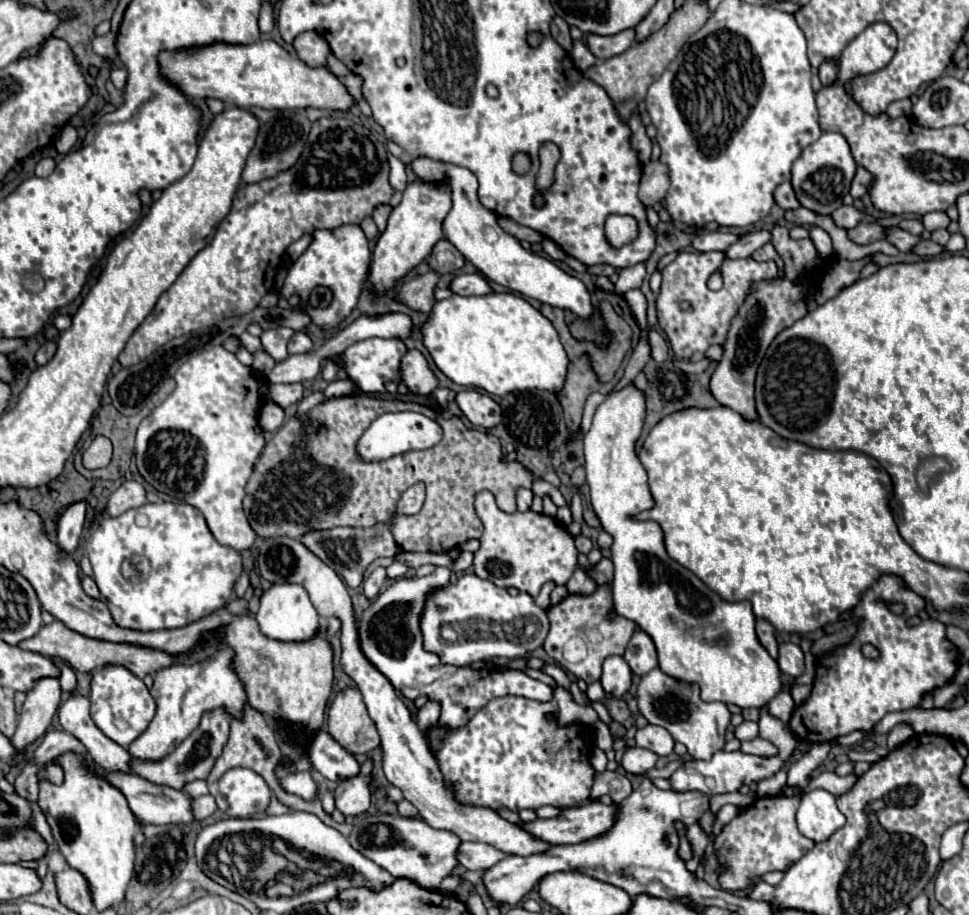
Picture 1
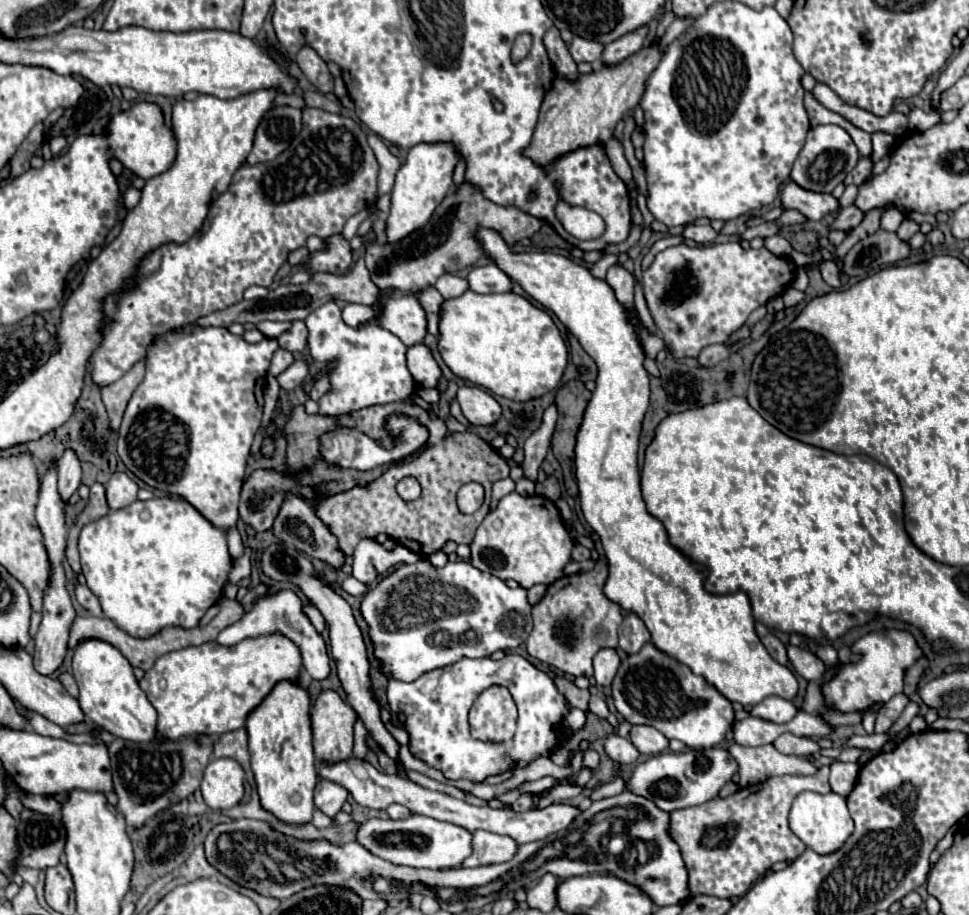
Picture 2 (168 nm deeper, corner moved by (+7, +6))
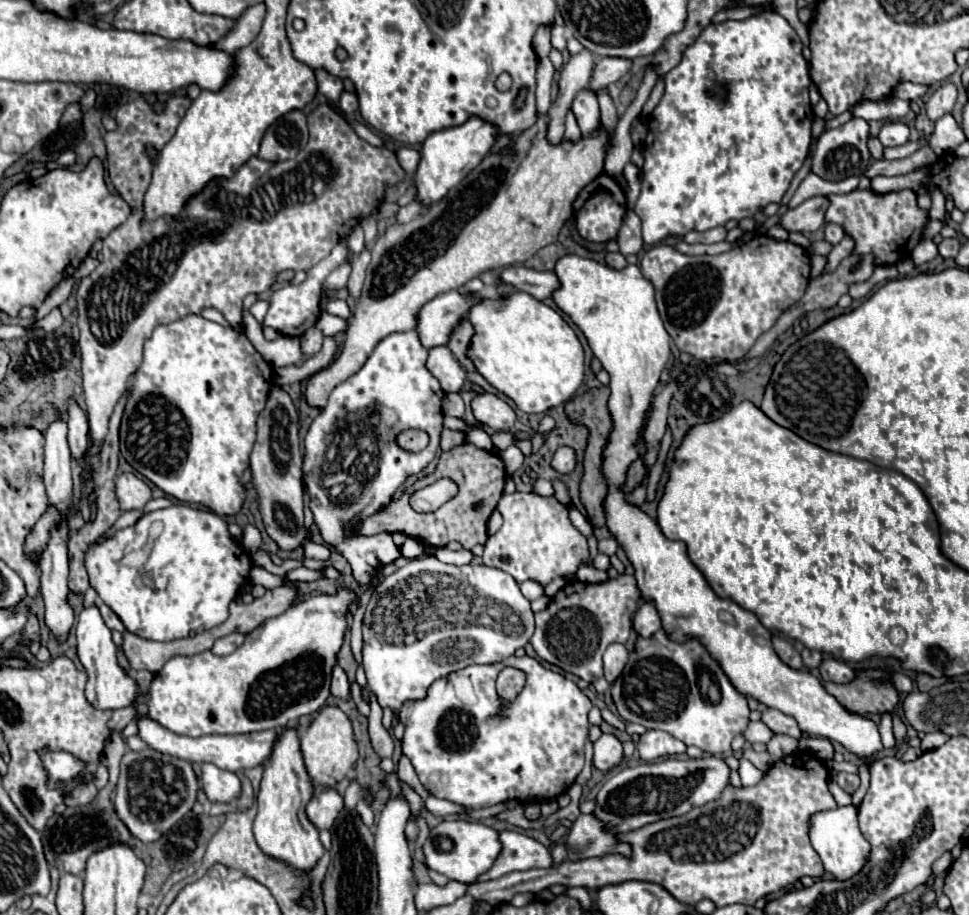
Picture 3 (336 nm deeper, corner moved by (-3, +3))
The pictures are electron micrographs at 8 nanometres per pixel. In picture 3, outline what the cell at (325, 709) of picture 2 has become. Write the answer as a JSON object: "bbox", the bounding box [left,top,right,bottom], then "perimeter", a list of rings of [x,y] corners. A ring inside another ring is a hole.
{"bbox":[300,707,358,787],"perimeter":[[[338,707],[320,709],[316,721],[308,727],[306,733],[300,735],[300,749],[312,783],[322,787],[334,787],[338,781],[342,781],[348,775],[352,763],[358,759],[358,749],[352,735],[350,719]]]}

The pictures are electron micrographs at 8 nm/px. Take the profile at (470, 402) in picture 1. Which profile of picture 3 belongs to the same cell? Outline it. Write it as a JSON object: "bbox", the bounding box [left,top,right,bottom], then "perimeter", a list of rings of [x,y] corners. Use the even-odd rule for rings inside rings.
{"bbox":[472,393,516,431],"perimeter":[[[484,393],[474,397],[472,401],[474,417],[494,431],[510,431],[516,423],[514,409],[492,393]]]}

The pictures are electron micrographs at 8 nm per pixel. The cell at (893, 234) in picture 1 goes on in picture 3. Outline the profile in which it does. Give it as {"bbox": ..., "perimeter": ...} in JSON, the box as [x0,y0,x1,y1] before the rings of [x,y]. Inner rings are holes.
{"bbox":[824,223,844,245],"perimeter":[[[826,223],[826,229],[824,229],[824,239],[826,239],[830,245],[838,245],[838,243],[844,239],[844,229],[842,229],[840,225]]]}

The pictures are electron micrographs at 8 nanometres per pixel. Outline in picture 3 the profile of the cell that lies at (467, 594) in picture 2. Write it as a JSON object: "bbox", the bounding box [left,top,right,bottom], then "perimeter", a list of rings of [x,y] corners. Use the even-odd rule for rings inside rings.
{"bbox":[362,555,534,711],"perimeter":[[[422,555],[378,581],[362,623],[362,667],[368,689],[376,695],[378,705],[382,709],[390,707],[392,711],[398,711],[406,701],[426,697],[428,687],[436,679],[468,665],[490,665],[504,661],[514,655],[518,647],[524,647],[532,633],[534,613],[530,609],[530,601],[520,593],[518,583],[508,573],[480,563],[456,567],[438,561],[434,555]]]}

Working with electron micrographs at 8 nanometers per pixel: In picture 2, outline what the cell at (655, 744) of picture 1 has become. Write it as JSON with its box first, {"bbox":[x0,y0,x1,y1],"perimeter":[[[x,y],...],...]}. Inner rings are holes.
{"bbox":[630,726,668,754],"perimeter":[[[632,726],[630,740],[642,754],[660,754],[668,750],[668,738],[652,726]]]}

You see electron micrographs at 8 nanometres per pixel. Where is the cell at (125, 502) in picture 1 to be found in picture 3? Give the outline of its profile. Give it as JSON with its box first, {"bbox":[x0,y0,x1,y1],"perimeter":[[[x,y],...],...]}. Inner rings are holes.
{"bbox":[116,473,152,511],"perimeter":[[[122,473],[116,477],[116,495],[122,511],[142,509],[152,499],[150,487],[134,473]]]}

